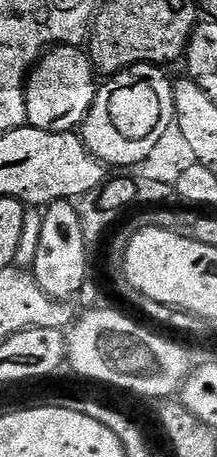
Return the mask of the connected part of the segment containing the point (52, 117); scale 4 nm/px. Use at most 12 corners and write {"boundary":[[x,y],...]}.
{"boundary":[[56,44],[25,86],[27,125],[78,130],[95,102],[95,66]]}

